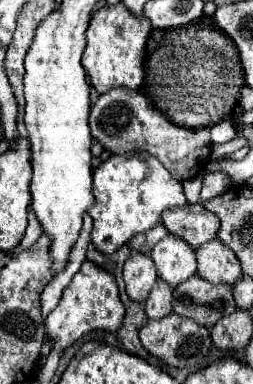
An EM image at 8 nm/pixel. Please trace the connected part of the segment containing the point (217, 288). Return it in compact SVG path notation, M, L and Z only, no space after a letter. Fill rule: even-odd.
M198 274L174 288L172 308L180 316L188 316L194 322L212 328L222 316L236 310L232 298L232 286L208 284Z

